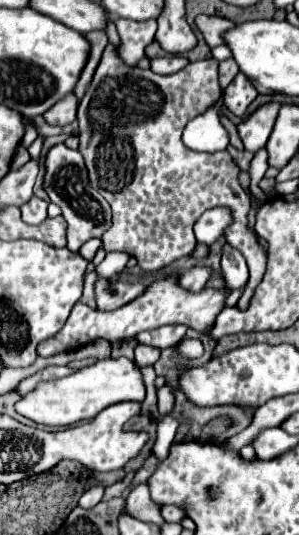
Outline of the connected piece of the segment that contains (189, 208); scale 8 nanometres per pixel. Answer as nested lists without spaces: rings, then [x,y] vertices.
[[[108,45],[94,73],[94,79],[84,99],[78,105],[78,123],[80,123],[78,151],[86,161],[90,173],[90,185],[102,193],[102,197],[112,205],[114,211],[114,223],[102,237],[104,249],[132,253],[144,271],[160,271],[168,267],[172,261],[190,253],[194,249],[192,225],[196,223],[196,219],[210,207],[218,207],[218,205],[230,207],[234,215],[234,223],[226,229],[224,237],[234,249],[238,249],[244,255],[250,269],[250,279],[244,287],[242,297],[236,303],[238,309],[244,309],[250,297],[254,295],[258,281],[262,281],[262,273],[266,271],[266,255],[260,249],[256,237],[248,231],[246,215],[250,209],[250,197],[238,183],[238,167],[228,151],[200,153],[200,151],[192,151],[182,143],[182,129],[186,127],[186,123],[196,115],[204,113],[212,103],[220,99],[220,95],[222,89],[218,85],[216,59],[188,63],[184,69],[180,69],[174,75],[156,75],[140,67],[124,65],[114,45]]]

